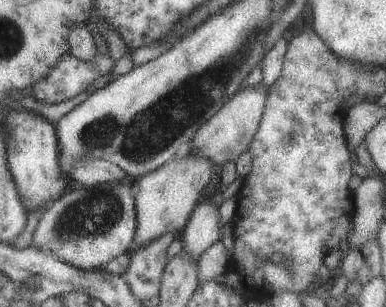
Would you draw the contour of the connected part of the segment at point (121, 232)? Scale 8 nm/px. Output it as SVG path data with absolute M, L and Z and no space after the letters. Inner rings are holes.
M131 181L109 183L107 186L82 187L71 186L55 202L52 202L44 211L35 226L31 246L43 253L50 253L61 263L72 268L91 271L107 264L113 258L124 254L133 244L135 234L135 202Z

